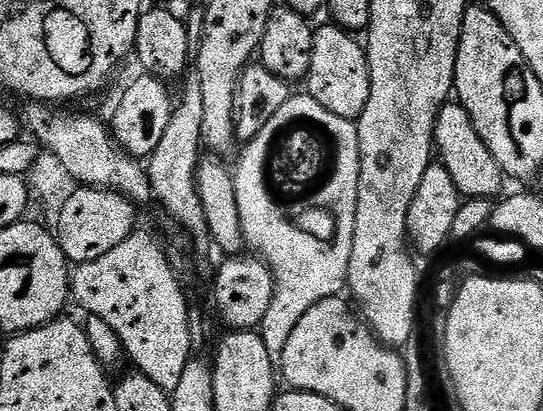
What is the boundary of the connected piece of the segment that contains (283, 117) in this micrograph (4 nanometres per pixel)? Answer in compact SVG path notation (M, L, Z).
M293 94L265 122L261 134L246 141L239 165L234 165L233 179L237 194L237 210L241 214L243 239L259 247L258 255L271 266L275 275L275 296L259 327L269 351L271 364L283 361L285 344L293 328L307 310L317 302L339 296L347 288L349 254L353 254L353 230L357 222L357 190L359 189L359 129L356 121L329 114L321 102L306 94Z

